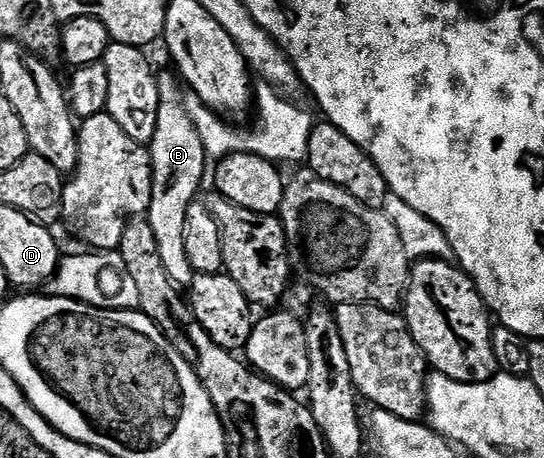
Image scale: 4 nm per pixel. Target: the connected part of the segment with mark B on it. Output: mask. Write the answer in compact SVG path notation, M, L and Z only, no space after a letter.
M161 76L157 79L159 120L155 120L155 136L147 143L153 161L151 204L147 211L147 220L151 224L151 232L155 232L155 244L159 244L159 256L163 256L163 268L167 276L178 287L185 288L192 282L195 272L191 268L191 260L187 260L183 227L187 224L187 208L191 208L191 204L198 201L202 193L201 181L205 178L207 155L203 140L193 123L190 107L185 107L185 98L181 95L182 87L178 79L173 78Z

